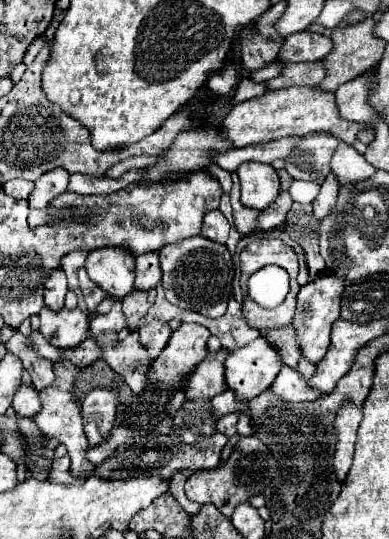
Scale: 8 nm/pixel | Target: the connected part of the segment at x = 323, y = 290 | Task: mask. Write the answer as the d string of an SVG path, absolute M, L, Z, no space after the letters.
M320 274L312 282L306 282L296 300L296 312L292 318L292 326L296 330L296 338L300 342L300 354L312 364L318 364L330 346L330 330L332 324L340 318L340 298L344 292L344 278L336 274Z

